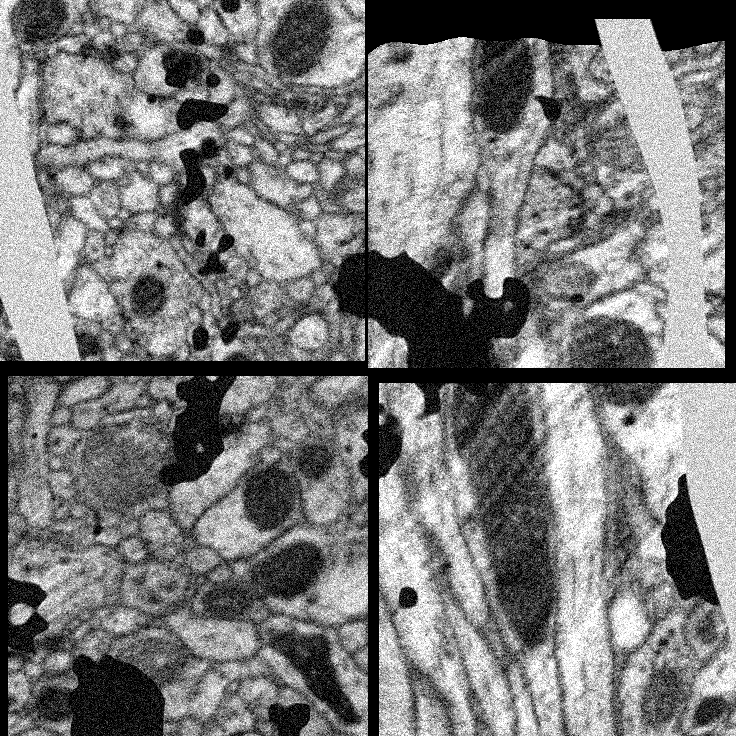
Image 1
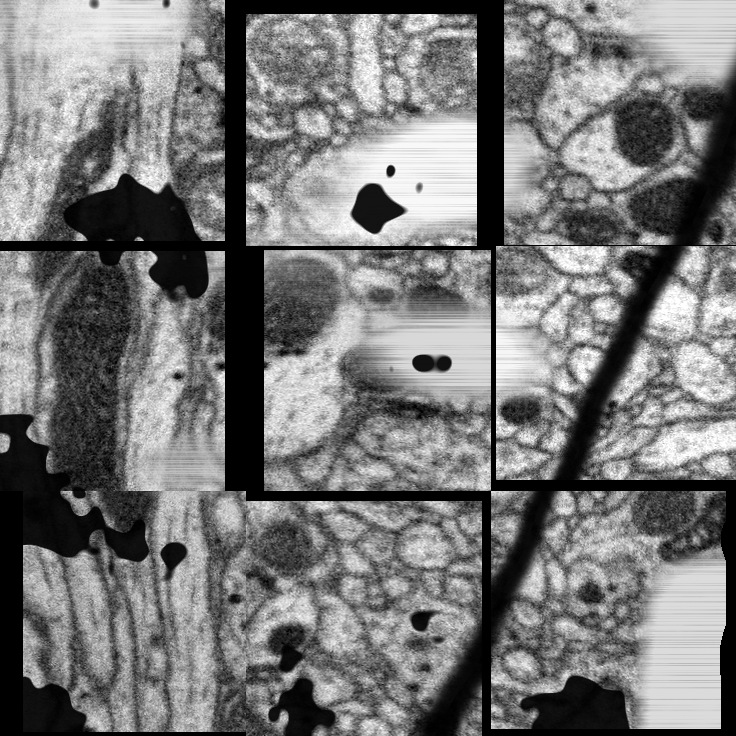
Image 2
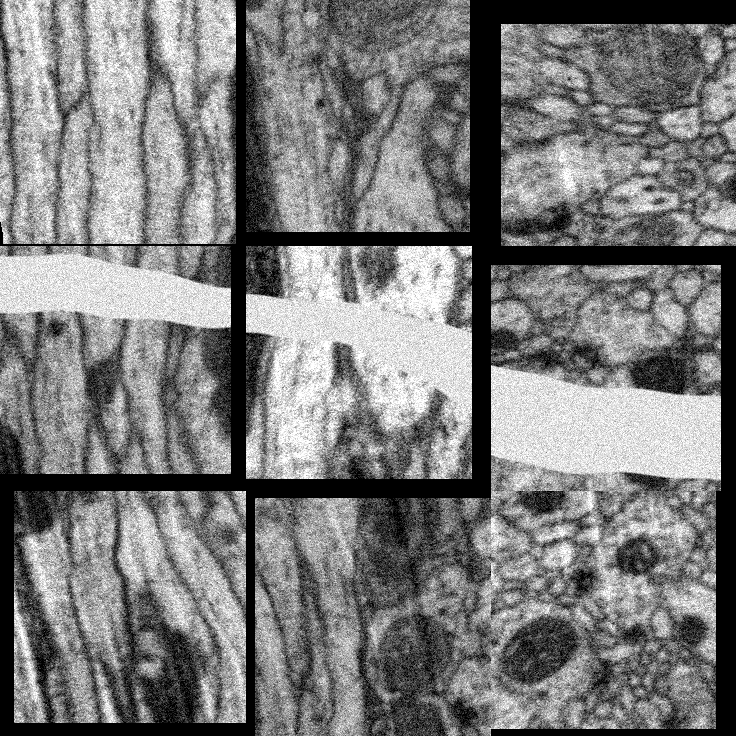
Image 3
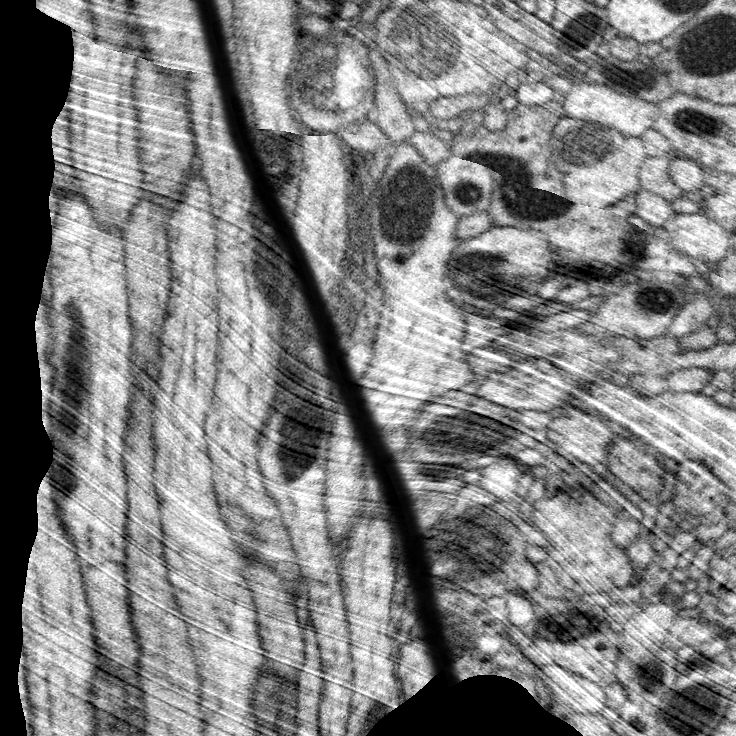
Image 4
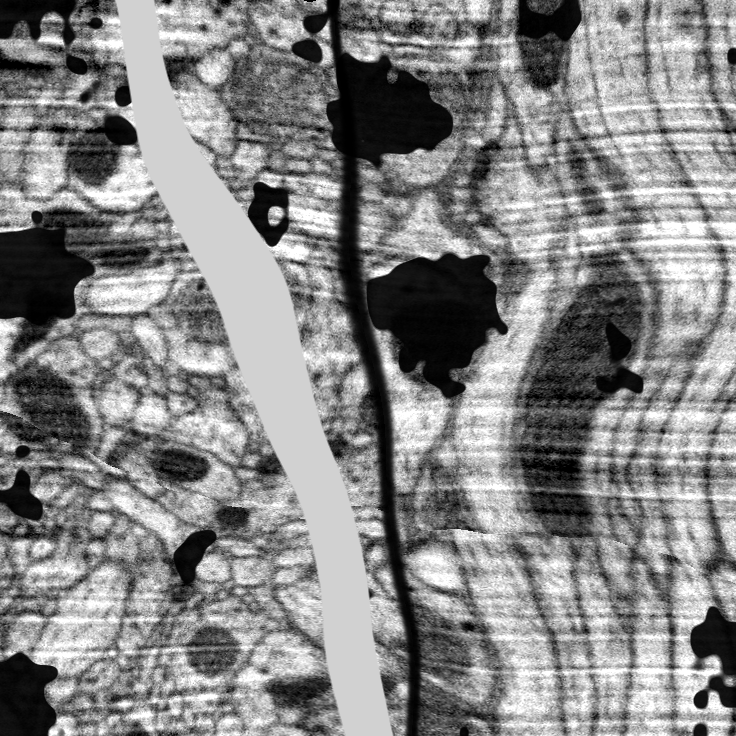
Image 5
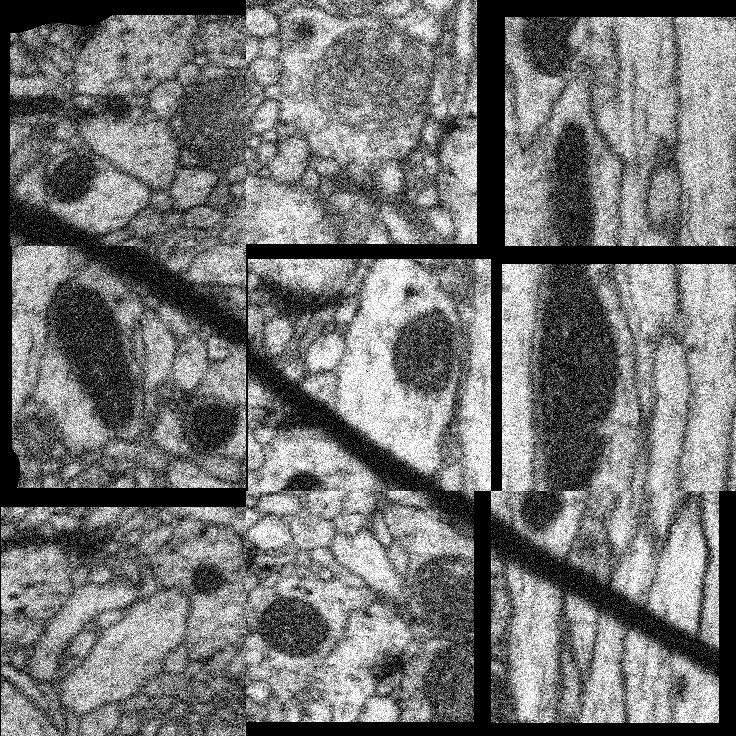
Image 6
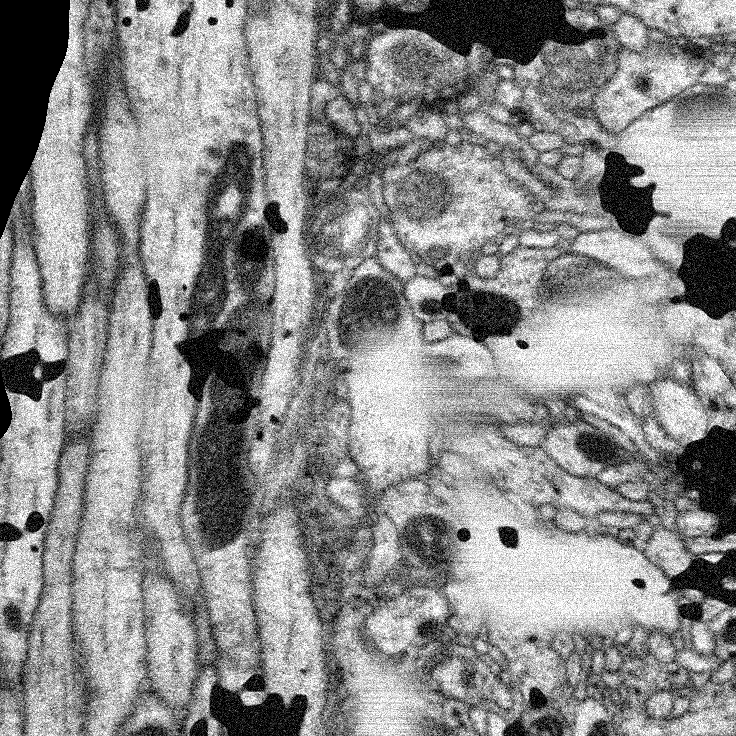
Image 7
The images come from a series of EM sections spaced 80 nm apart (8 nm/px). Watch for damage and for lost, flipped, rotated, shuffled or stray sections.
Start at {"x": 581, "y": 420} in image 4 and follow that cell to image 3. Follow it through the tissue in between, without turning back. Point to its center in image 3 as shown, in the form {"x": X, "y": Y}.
{"x": 559, "y": 556}

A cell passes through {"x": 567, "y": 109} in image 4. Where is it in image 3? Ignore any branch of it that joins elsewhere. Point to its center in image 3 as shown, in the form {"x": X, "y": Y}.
{"x": 714, "y": 211}

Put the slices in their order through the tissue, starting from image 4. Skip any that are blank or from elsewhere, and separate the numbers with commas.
4, 7, 2, 1, 5, 6, 3

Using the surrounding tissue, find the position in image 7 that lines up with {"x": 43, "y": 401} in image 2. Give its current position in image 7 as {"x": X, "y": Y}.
{"x": 189, "y": 422}

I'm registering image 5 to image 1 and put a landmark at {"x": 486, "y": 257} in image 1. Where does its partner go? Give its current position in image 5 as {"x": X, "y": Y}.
{"x": 576, "y": 240}

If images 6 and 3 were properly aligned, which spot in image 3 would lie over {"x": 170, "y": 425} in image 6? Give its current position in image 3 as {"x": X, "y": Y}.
{"x": 702, "y": 371}

